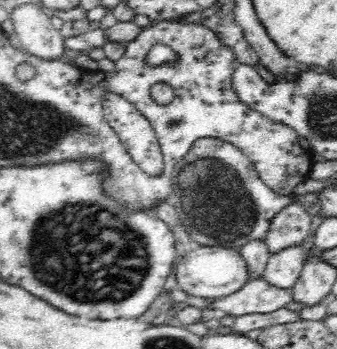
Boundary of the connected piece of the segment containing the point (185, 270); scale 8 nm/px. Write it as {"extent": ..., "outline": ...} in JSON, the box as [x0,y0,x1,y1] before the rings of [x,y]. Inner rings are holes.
{"extent":[175,245,254,300],"outline":[[[202,245],[200,248],[186,253],[184,258],[178,260],[175,271],[178,286],[187,295],[214,300],[239,292],[254,279],[246,258],[239,249],[233,246]]]}

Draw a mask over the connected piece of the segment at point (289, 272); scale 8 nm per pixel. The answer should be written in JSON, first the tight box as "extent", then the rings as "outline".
{"extent":[262,243,307,288],"outline":[[[294,243],[271,252],[262,278],[278,288],[293,288],[302,275],[306,257],[307,250],[301,243]]]}

